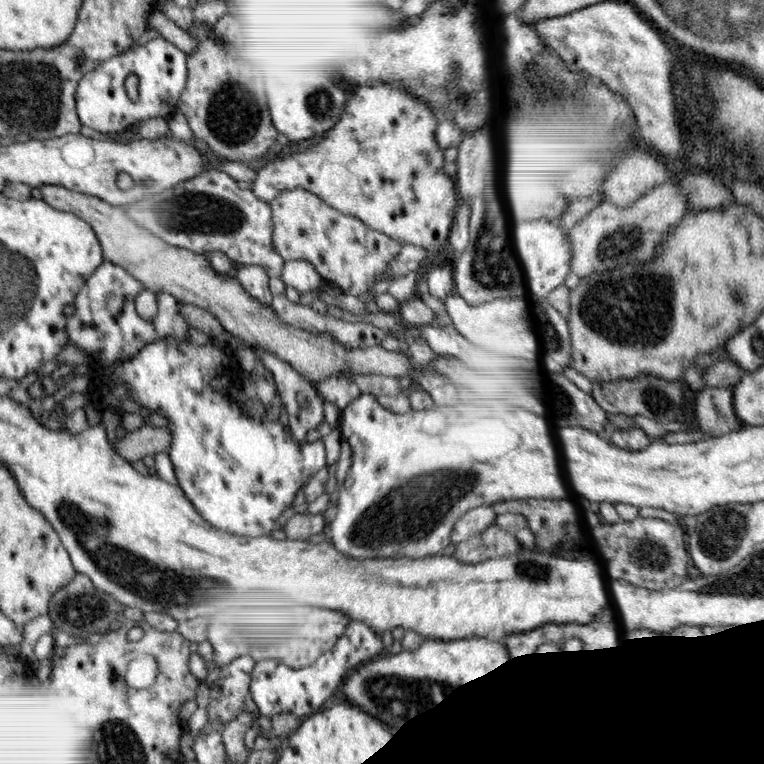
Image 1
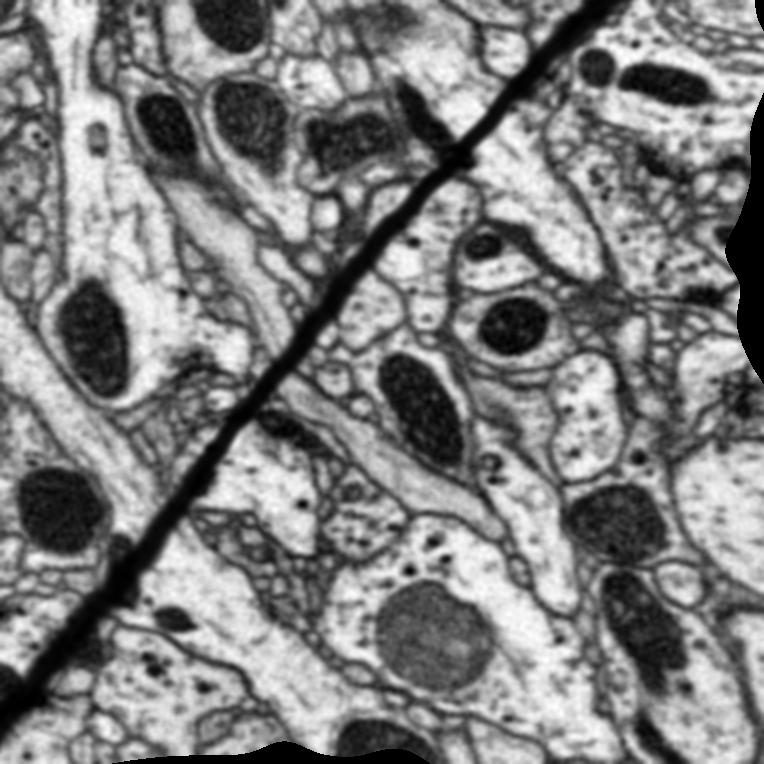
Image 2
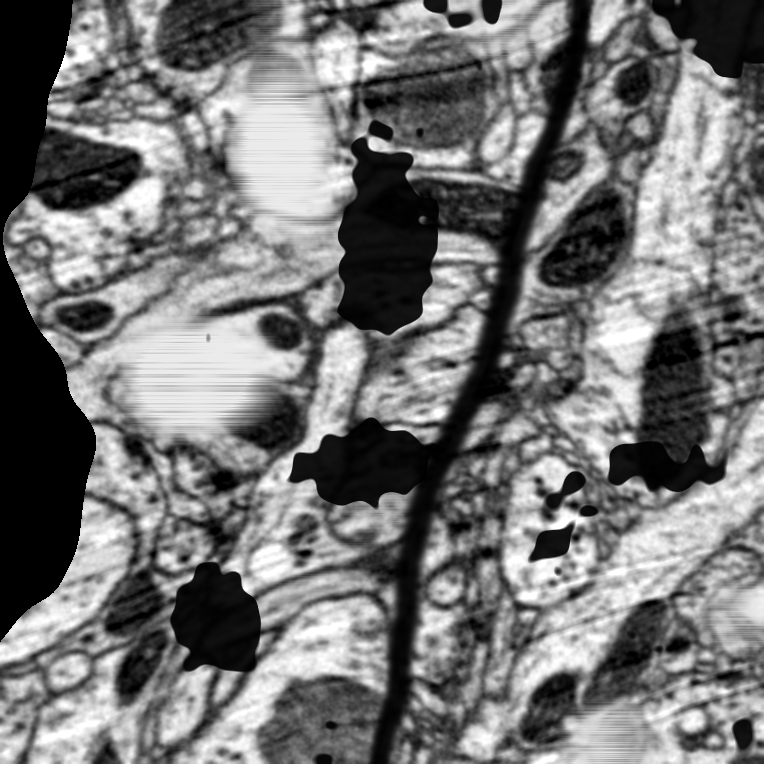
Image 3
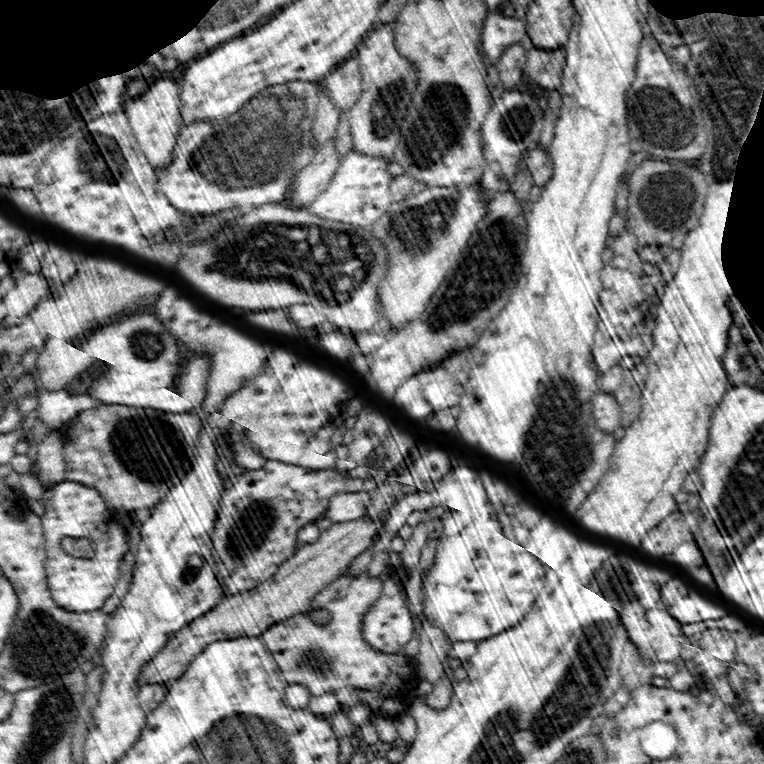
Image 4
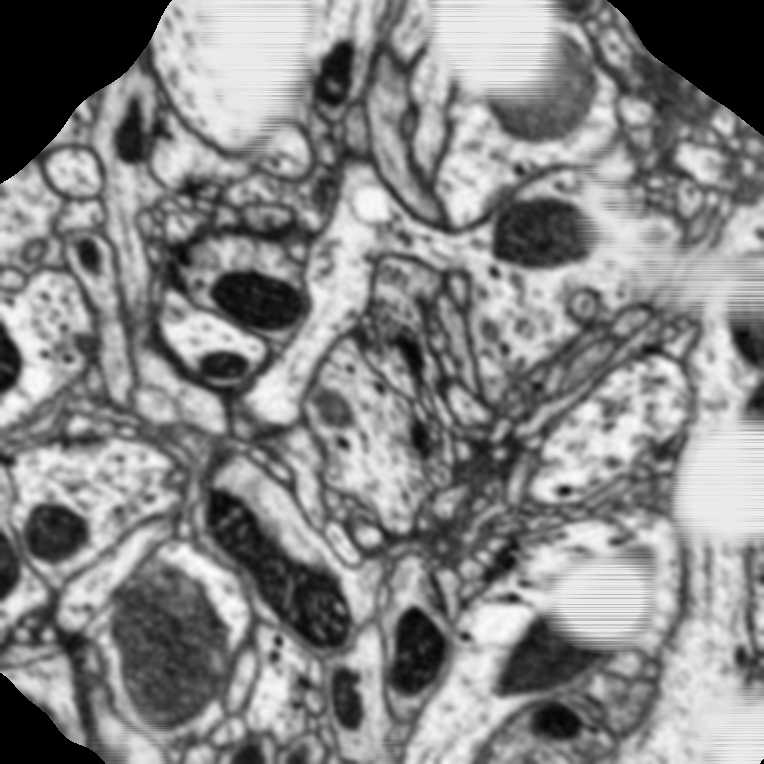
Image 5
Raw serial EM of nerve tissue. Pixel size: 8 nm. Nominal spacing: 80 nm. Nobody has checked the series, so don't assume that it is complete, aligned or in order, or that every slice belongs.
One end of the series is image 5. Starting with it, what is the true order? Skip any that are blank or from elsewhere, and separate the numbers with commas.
5, 3, 4, 1, 2

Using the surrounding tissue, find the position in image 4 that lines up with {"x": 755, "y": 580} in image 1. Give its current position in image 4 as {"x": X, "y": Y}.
{"x": 728, "y": 112}

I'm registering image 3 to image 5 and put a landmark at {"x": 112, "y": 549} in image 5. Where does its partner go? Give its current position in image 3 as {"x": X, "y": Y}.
{"x": 330, "y": 116}

